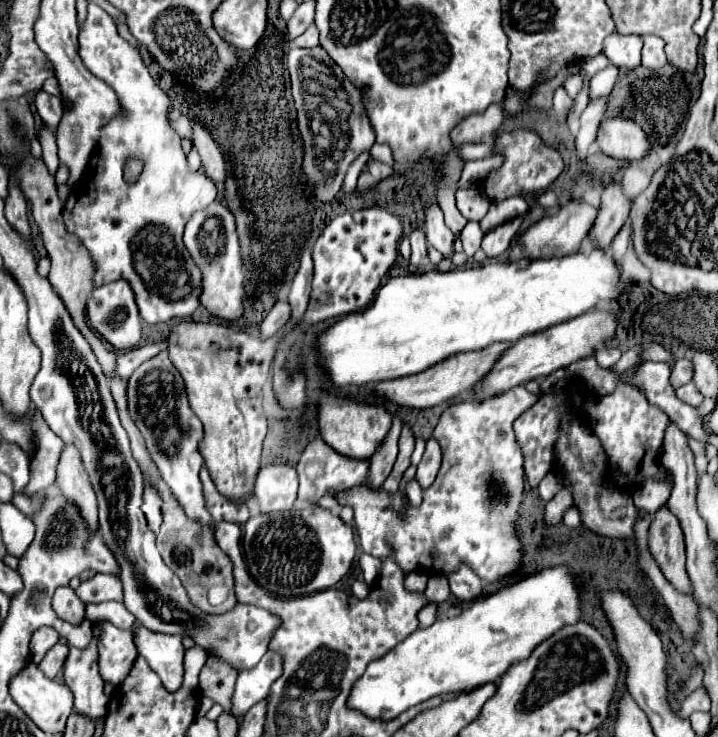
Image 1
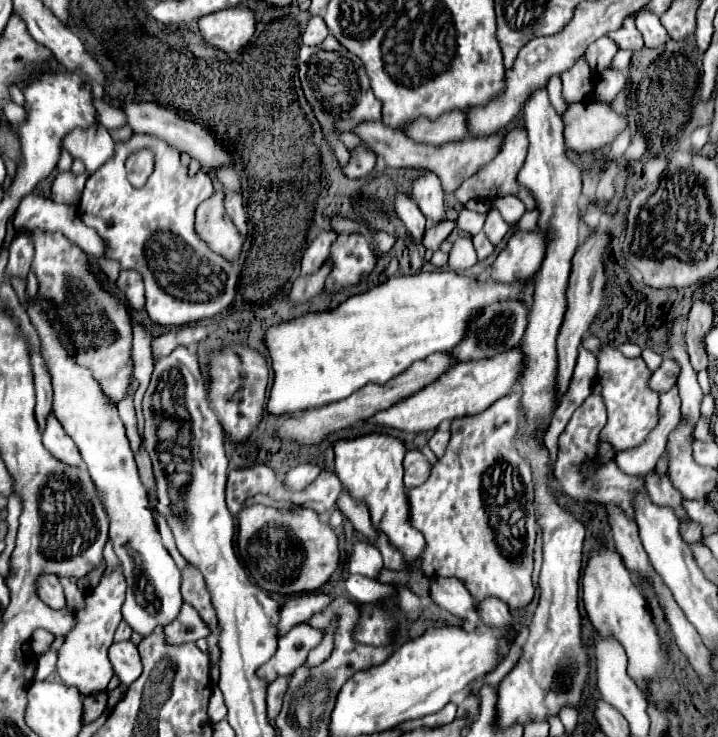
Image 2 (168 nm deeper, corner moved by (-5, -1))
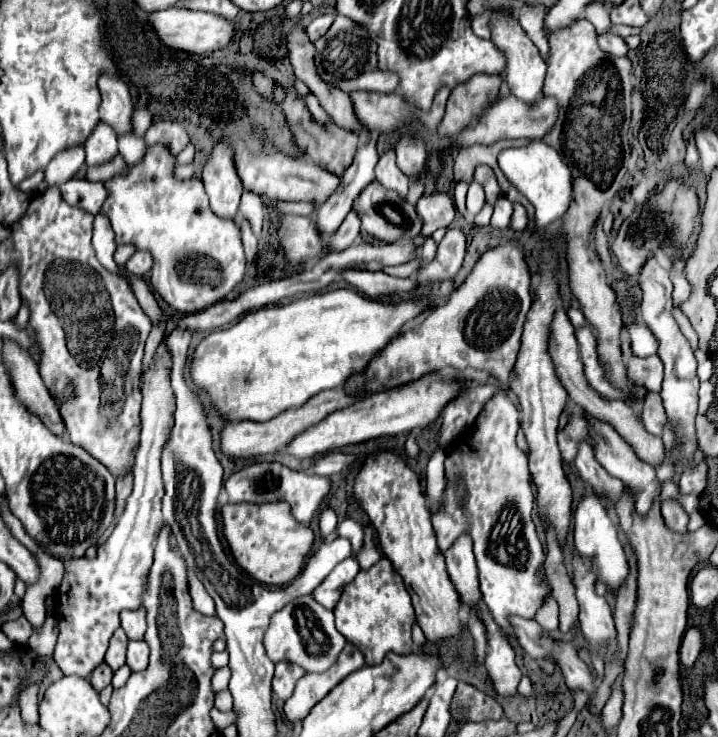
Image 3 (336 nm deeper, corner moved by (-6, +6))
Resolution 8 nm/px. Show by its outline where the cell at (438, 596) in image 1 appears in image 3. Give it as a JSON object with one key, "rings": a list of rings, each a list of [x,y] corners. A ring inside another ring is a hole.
{"rings":[[[281,661],[275,665],[275,677],[273,677],[273,693],[287,701],[293,695],[295,683],[305,675],[305,671],[289,661]]]}

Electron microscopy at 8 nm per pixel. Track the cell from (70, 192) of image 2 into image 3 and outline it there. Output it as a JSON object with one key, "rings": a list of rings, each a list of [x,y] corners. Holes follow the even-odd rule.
{"rings":[[[117,155],[115,159],[111,159],[111,161],[103,163],[103,165],[89,167],[89,169],[87,169],[87,179],[89,179],[89,181],[109,181],[109,179],[113,179],[115,175],[125,173],[127,167],[129,167],[129,165],[125,163],[125,159],[123,159],[121,155]]]}

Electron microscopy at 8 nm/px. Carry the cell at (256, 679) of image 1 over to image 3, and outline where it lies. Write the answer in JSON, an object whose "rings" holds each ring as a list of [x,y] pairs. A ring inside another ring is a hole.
{"rings":[[[303,595],[289,601],[283,609],[273,613],[269,629],[265,631],[265,649],[273,663],[293,661],[305,669],[305,673],[323,673],[337,663],[339,653],[345,647],[345,637],[335,629],[333,611],[319,605],[313,595]]]}

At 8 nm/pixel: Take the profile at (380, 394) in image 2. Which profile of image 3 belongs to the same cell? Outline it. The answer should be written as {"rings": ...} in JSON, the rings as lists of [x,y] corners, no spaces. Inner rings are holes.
{"rings":[[[337,387],[337,389],[321,391],[321,393],[313,395],[305,405],[295,407],[295,409],[287,409],[287,411],[279,413],[277,417],[273,417],[265,423],[255,423],[255,421],[227,423],[221,429],[221,451],[227,457],[233,457],[233,459],[251,459],[251,457],[275,453],[277,449],[281,449],[281,445],[285,441],[289,441],[289,437],[295,437],[301,429],[307,429],[309,425],[315,425],[317,421],[321,421],[321,417],[327,417],[329,413],[333,413],[337,409],[343,409],[345,405],[351,405],[351,403],[357,403],[357,399],[347,397],[345,391],[341,387]]]}

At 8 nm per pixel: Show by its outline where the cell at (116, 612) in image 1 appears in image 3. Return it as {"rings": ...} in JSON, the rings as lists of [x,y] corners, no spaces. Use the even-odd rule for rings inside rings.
{"rings":[[[117,629],[115,635],[113,635],[113,639],[111,639],[111,645],[109,645],[107,653],[105,653],[105,663],[107,663],[113,671],[117,671],[119,667],[125,665],[127,643],[129,643],[129,639],[127,639],[127,635],[123,633],[123,629]]]}

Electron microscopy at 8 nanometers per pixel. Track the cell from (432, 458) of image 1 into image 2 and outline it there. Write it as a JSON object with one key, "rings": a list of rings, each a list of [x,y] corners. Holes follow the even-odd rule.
{"rings":[[[440,426],[434,432],[434,436],[430,438],[430,442],[428,442],[428,446],[436,454],[436,458],[442,458],[444,456],[446,446],[448,446],[448,440],[450,440],[450,428],[448,426]]]}

